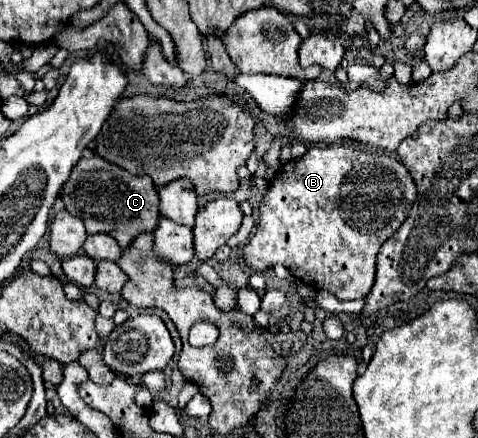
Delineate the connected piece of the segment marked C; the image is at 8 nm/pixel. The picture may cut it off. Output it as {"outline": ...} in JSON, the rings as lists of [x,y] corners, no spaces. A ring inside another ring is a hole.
{"outline":[[[95,154],[83,156],[77,162],[61,196],[65,200],[65,210],[79,216],[89,234],[109,234],[121,248],[129,248],[139,234],[153,232],[159,222],[159,198],[153,180],[149,176],[133,176]]]}

